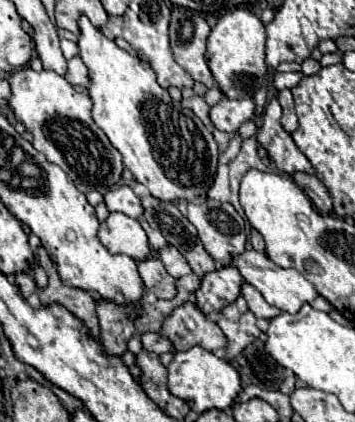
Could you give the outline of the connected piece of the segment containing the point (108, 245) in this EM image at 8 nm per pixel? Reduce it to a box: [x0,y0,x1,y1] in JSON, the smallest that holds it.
[99,213,151,261]

